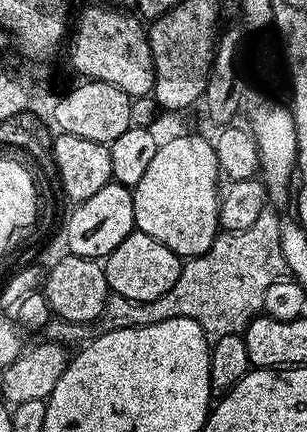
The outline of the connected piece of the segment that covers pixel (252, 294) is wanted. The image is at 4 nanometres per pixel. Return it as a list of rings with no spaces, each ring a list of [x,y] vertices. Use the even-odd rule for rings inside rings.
[[[263,209],[251,228],[216,234],[213,244],[204,254],[184,261],[181,276],[177,276],[177,284],[173,284],[165,296],[138,302],[108,293],[105,308],[101,308],[101,316],[92,322],[77,323],[52,317],[45,327],[46,337],[52,342],[86,344],[102,336],[106,330],[141,328],[174,318],[188,318],[201,324],[211,340],[230,334],[243,334],[248,324],[260,317],[269,286],[288,273],[279,239],[281,220],[271,210]]]

